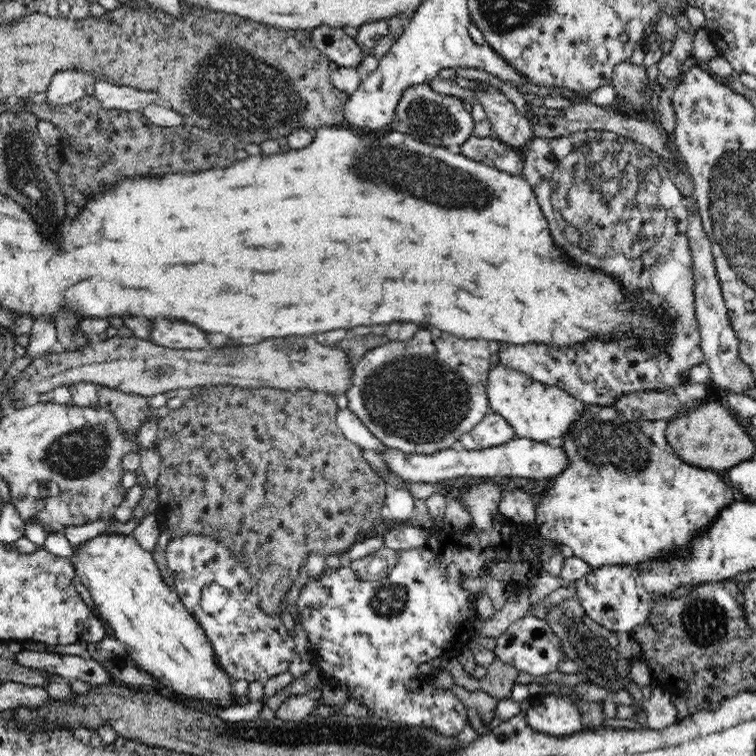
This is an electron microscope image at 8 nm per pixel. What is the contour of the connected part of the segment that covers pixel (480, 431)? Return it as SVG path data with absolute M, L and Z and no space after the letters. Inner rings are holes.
M492 411L472 430L463 434L457 446L466 450L489 449L511 441L514 437L516 437L514 429L506 419Z

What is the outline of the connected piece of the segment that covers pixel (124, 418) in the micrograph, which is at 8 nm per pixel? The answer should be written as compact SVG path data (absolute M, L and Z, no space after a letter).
M104 386L99 395L99 406L106 407L118 419L122 433L133 439L137 430L150 416L148 397L122 393L119 390Z

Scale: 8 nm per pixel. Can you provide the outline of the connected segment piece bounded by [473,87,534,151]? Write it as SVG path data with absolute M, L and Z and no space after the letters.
M497 87L488 91L474 90L490 120L492 135L512 148L521 150L534 137L531 121L522 115Z

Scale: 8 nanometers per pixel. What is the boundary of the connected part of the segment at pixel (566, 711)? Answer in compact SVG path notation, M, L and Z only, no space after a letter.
M548 693L532 702L523 713L526 723L538 733L554 737L580 732L583 728L582 715L576 703L568 696Z

